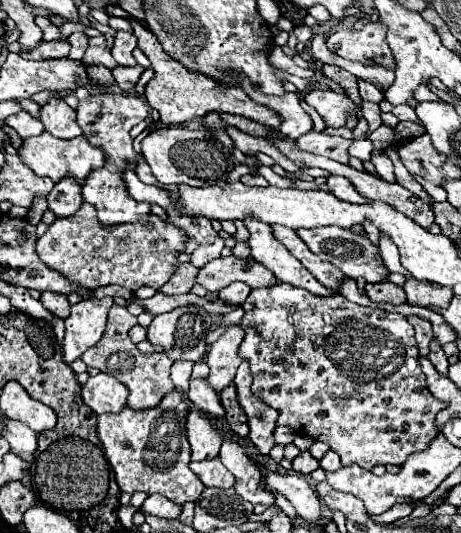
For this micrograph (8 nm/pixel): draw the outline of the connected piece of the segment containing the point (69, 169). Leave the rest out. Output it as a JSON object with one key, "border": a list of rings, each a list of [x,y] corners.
{"border":[[[44,132],[36,138],[22,138],[22,146],[18,148],[18,156],[24,160],[24,164],[28,164],[28,168],[44,178],[50,178],[52,182],[62,180],[64,176],[74,176],[78,182],[84,182],[86,176],[94,170],[104,166],[104,154],[100,148],[94,148],[88,144],[88,140],[84,136],[78,138],[70,138],[70,140],[60,140],[54,138],[52,134]]]}

